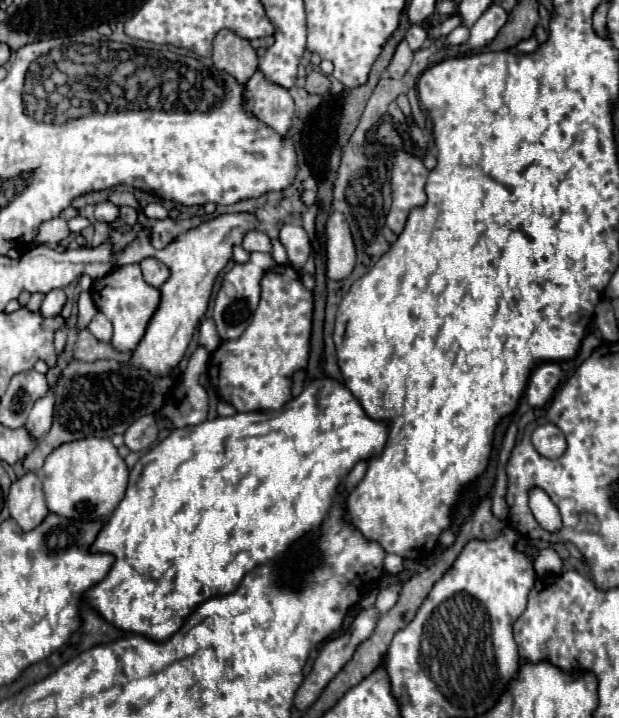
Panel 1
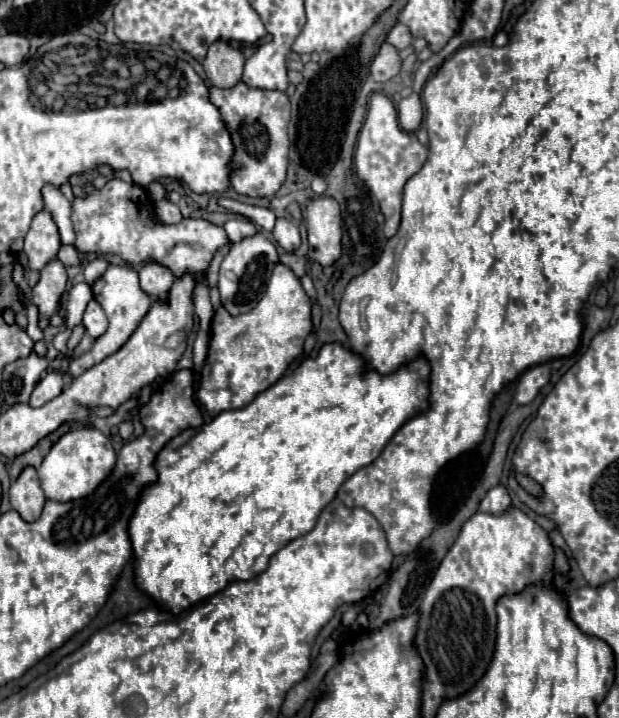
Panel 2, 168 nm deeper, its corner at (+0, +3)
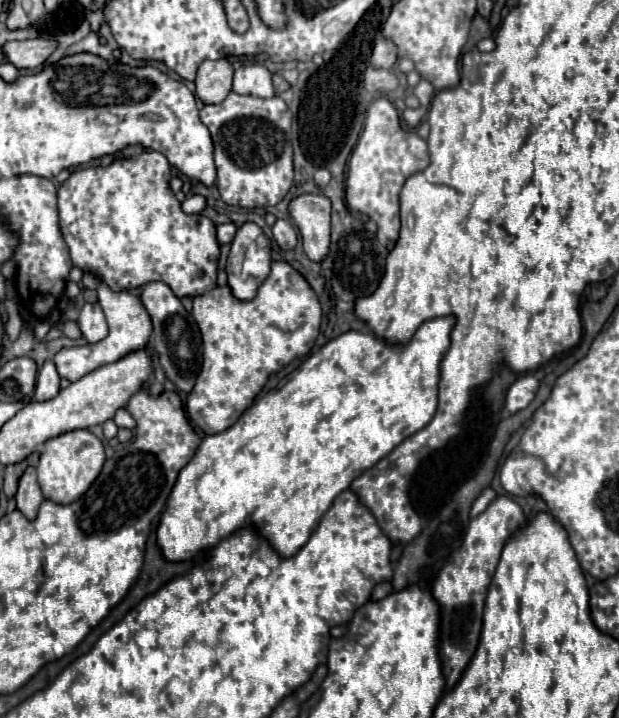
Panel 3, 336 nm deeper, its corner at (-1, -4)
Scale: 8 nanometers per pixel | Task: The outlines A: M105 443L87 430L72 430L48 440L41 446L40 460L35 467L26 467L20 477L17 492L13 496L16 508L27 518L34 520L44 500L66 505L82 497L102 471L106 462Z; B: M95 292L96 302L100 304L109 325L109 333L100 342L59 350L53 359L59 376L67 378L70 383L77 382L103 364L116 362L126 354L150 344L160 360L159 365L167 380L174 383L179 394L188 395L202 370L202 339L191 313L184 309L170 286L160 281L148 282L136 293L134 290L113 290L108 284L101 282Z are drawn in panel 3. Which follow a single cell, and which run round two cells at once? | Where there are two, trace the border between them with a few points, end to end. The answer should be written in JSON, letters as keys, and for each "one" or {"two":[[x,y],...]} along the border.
{"A":{"two":[[35,467],[40,491],[45,499]]},"B":{"two":[[138,293],[138,299],[151,319],[152,328],[148,337],[149,343]]}}

